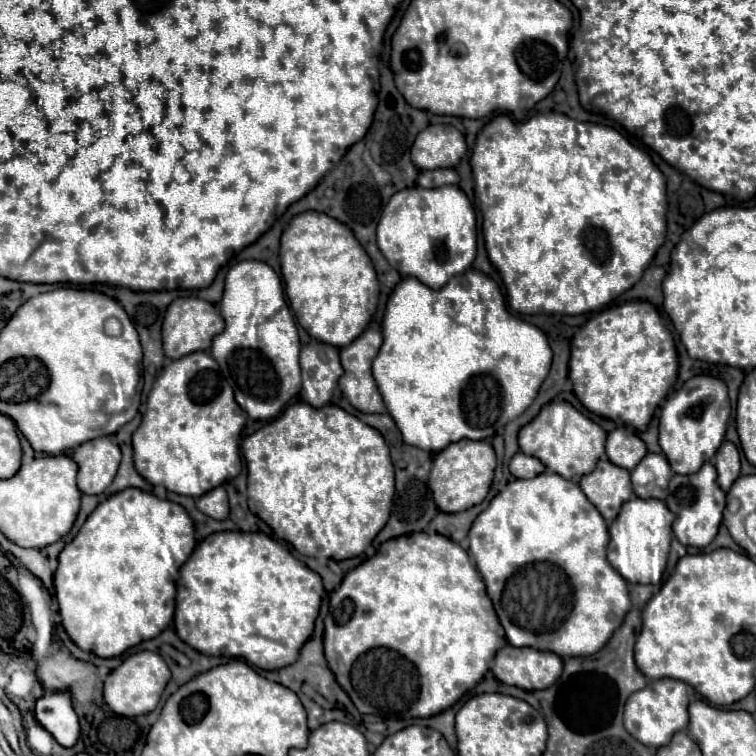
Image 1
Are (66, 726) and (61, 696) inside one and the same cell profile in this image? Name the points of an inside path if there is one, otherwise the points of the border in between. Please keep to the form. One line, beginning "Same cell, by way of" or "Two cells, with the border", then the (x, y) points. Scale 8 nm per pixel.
Same cell, by way of (61, 711)

